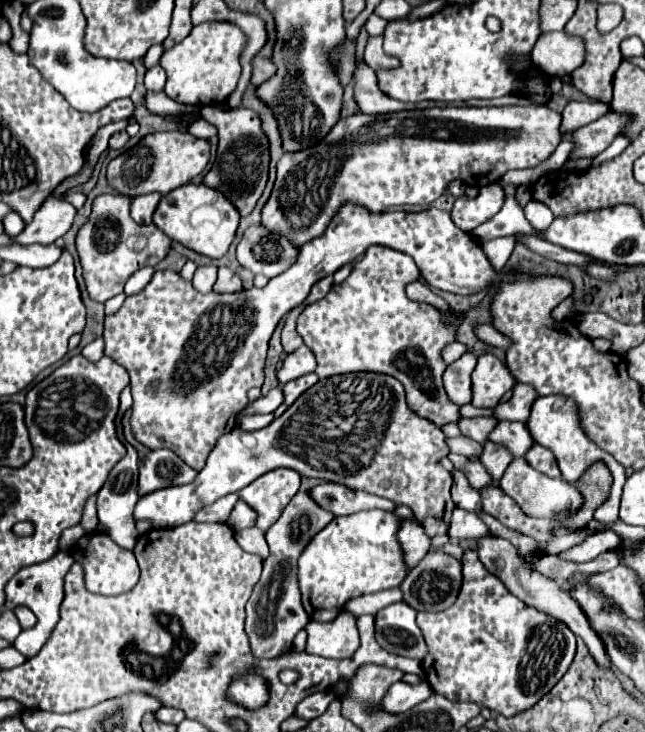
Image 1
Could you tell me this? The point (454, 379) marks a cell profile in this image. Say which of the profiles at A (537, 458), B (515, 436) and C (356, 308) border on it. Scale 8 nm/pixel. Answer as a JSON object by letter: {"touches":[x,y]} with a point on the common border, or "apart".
{"A":"apart","B":"apart","C":{"touches":[445,391]}}

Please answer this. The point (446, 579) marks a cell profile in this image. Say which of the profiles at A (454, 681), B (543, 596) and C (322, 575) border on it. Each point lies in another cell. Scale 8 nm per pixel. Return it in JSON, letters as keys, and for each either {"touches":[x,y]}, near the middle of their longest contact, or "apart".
{"A":{"touches":[456,596]},"B":"apart","C":{"touches":[404,578]}}

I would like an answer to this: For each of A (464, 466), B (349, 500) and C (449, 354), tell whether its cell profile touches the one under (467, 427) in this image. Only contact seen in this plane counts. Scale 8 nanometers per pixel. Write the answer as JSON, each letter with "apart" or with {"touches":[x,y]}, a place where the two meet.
{"A":"apart","B":"apart","C":"apart"}

